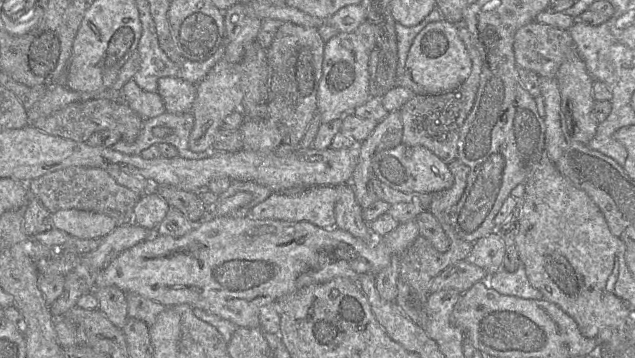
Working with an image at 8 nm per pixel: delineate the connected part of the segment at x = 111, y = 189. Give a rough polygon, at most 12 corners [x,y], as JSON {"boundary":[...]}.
{"boundary":[[72,166],[26,184],[53,214],[133,223],[140,195],[105,170]]}

